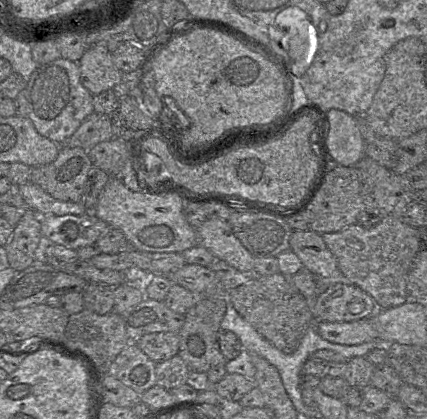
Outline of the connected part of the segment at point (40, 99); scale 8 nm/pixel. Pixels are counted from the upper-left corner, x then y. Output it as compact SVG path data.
M63 57L39 64L26 85L28 117L40 134L57 144L65 144L84 119L94 112L93 97L81 83L78 62Z

